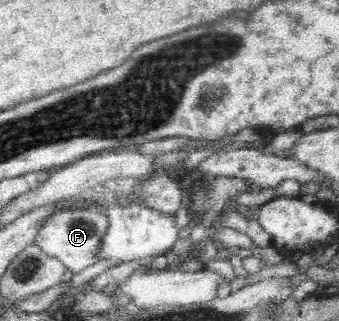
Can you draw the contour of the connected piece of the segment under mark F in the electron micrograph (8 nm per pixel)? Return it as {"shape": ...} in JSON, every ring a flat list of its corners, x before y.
{"shape":[[98,209,60,210,43,223,33,244,38,245,38,248,47,255,58,258,68,270,76,274,98,261,99,243,107,233,108,226,107,214,98,213]]}

